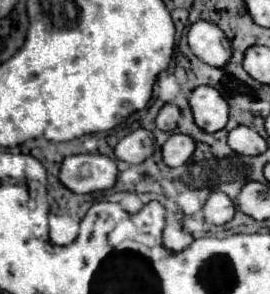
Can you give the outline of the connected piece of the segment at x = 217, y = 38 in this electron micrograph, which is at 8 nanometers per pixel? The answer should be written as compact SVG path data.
M195 21L187 33L187 43L195 57L213 67L223 67L231 57L231 43L225 33L209 21Z

